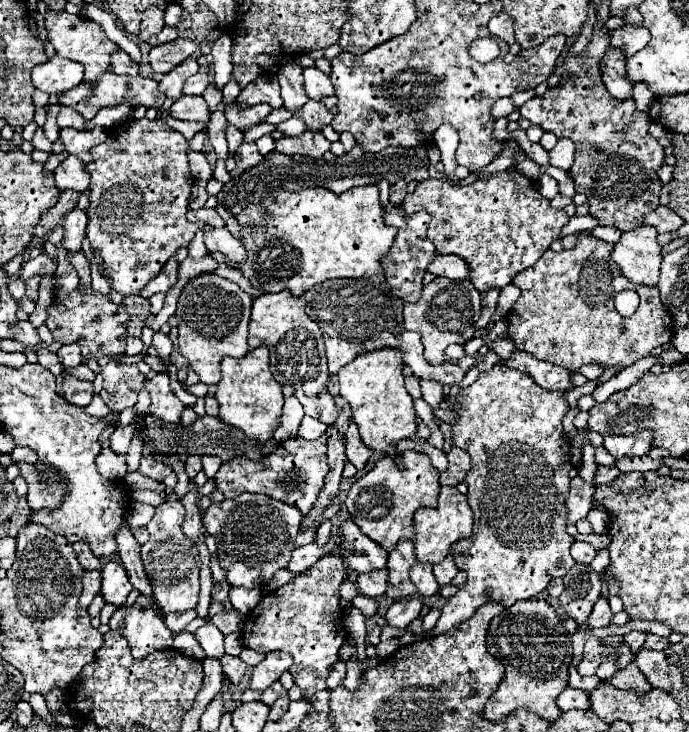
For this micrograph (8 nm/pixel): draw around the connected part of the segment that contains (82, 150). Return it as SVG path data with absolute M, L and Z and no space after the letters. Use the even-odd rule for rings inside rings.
M95 126L93 130L85 130L79 132L75 128L63 128L59 134L59 140L65 146L65 152L77 156L79 160L83 160L87 164L87 160L91 160L89 152L93 146L101 144L101 140L105 140L107 130L103 126Z

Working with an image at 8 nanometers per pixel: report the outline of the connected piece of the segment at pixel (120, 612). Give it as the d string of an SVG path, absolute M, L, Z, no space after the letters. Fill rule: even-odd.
M139 596L133 606L119 606L111 616L109 626L127 638L135 658L173 646L173 634L165 626L163 614L155 612L153 602L147 596Z

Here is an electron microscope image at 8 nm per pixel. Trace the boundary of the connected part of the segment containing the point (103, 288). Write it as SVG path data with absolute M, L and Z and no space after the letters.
M91 256L91 278L93 278L93 284L91 284L91 288L93 288L93 292L95 294L109 294L111 292L111 288L109 288L109 282L107 282L107 278L105 276L101 276L101 272L97 270L97 260L95 260L95 256Z

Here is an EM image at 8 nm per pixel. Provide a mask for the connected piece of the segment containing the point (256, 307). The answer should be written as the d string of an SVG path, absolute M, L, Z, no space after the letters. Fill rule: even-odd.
M289 292L263 294L255 298L249 322L249 348L255 346L269 346L271 374L281 386L287 384L295 390L303 390L309 398L317 398L323 392L329 380L323 336L317 322L307 316L303 298L295 298Z

